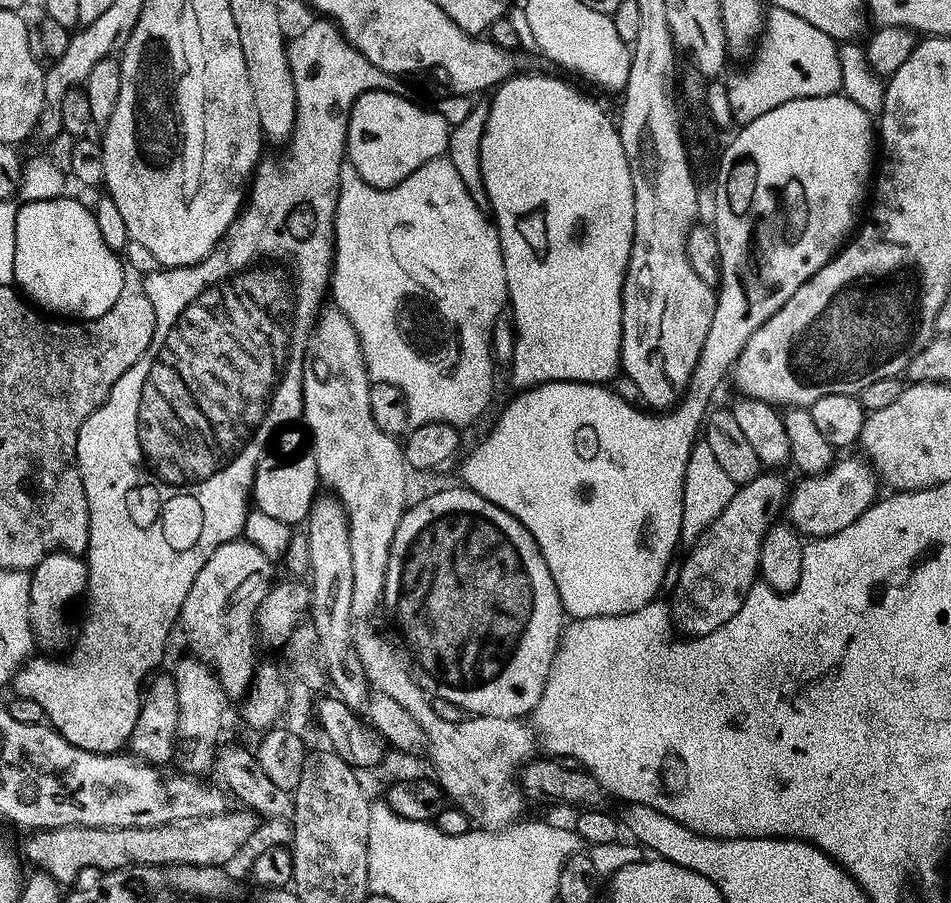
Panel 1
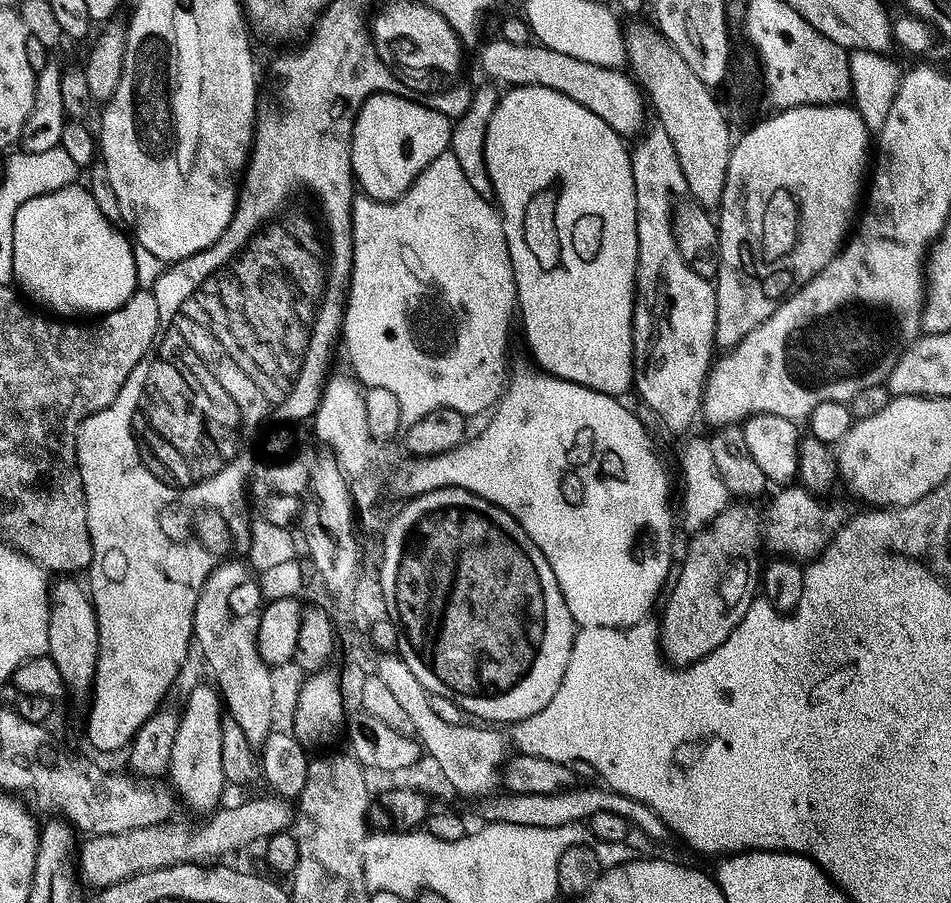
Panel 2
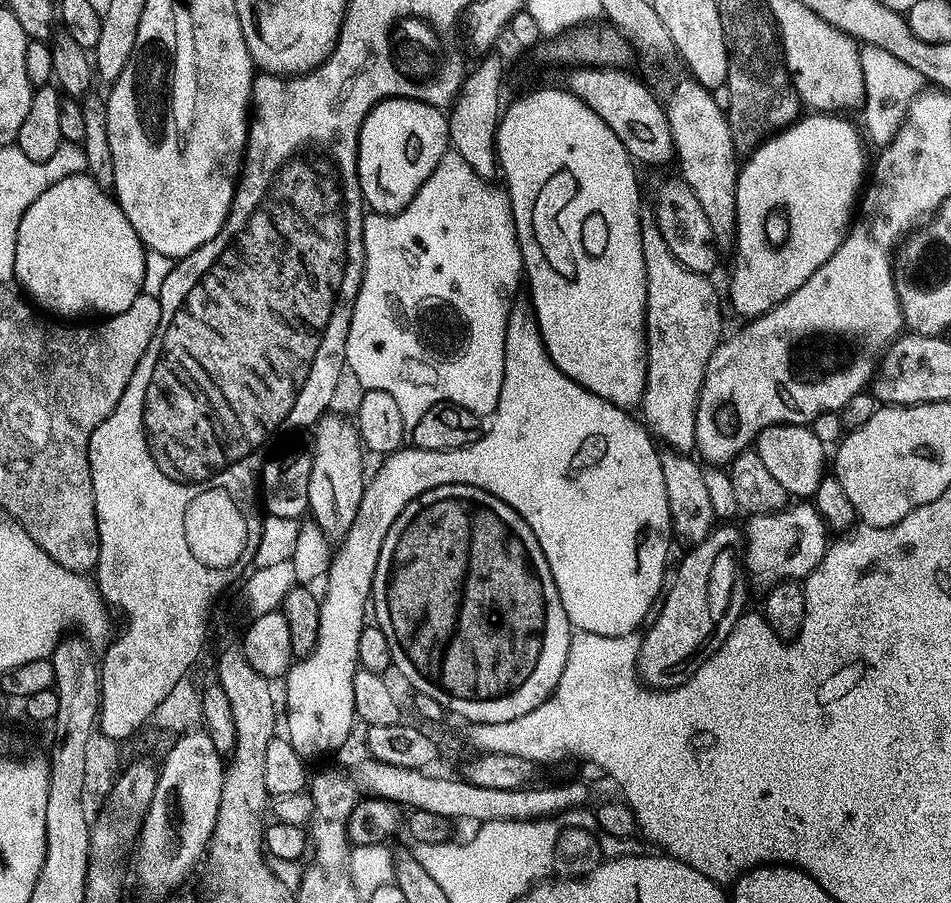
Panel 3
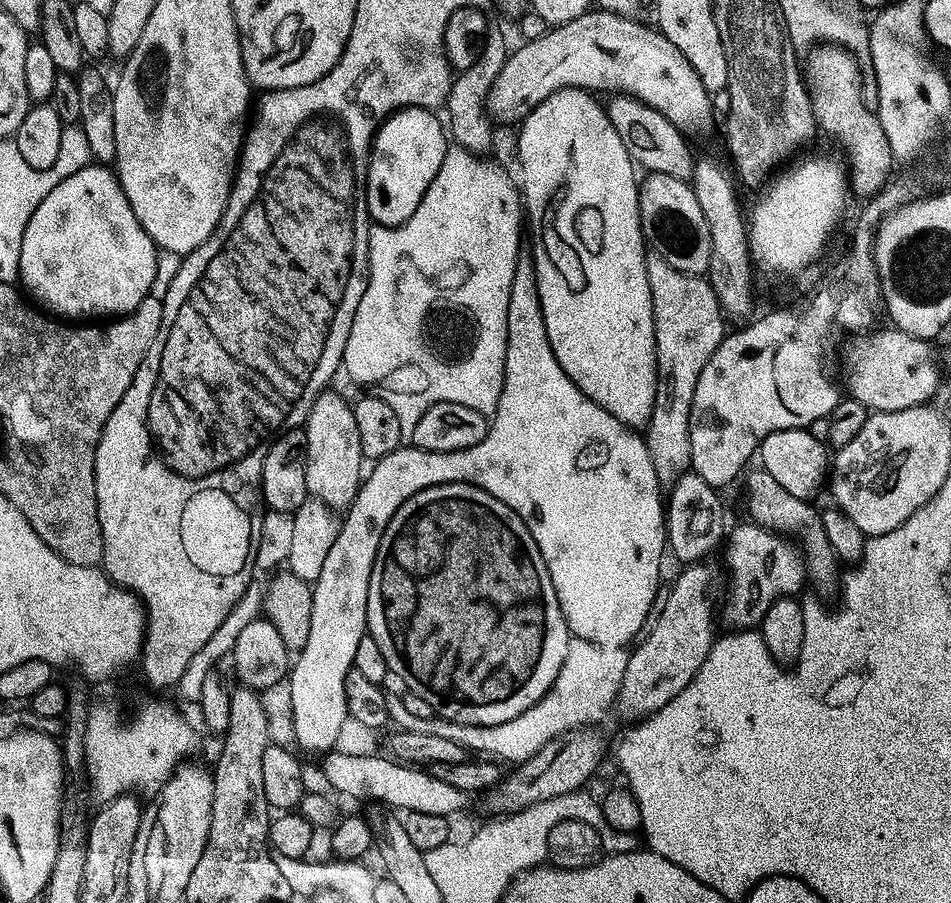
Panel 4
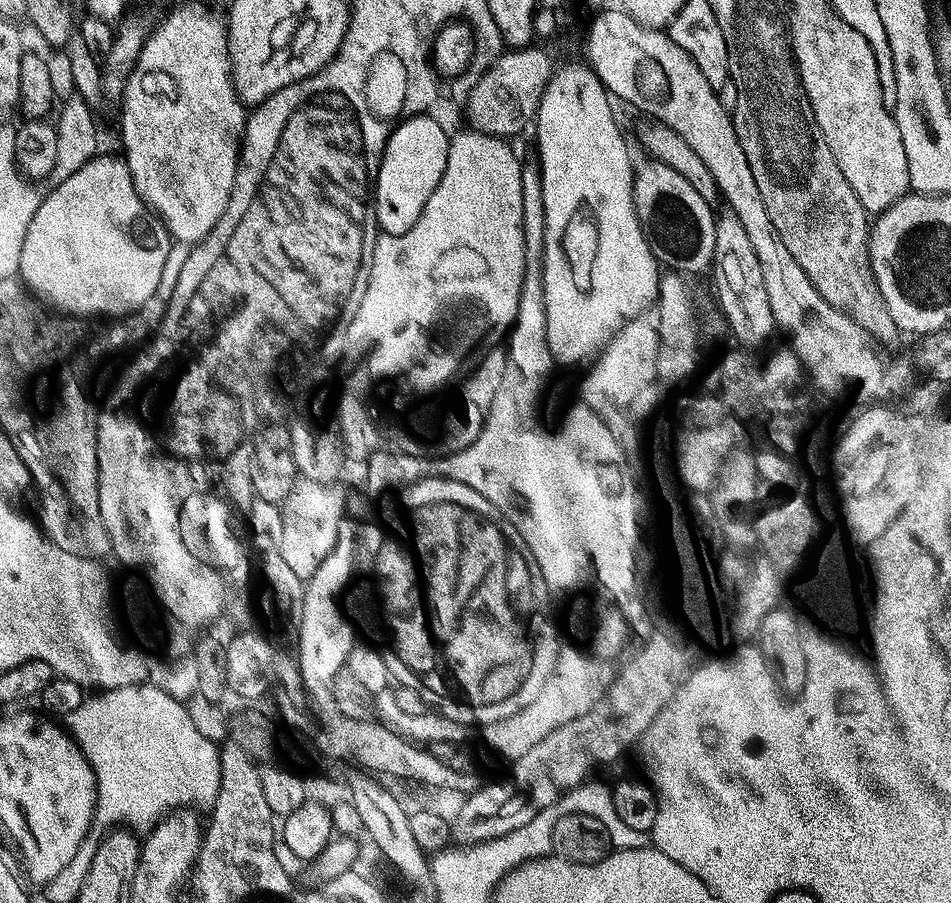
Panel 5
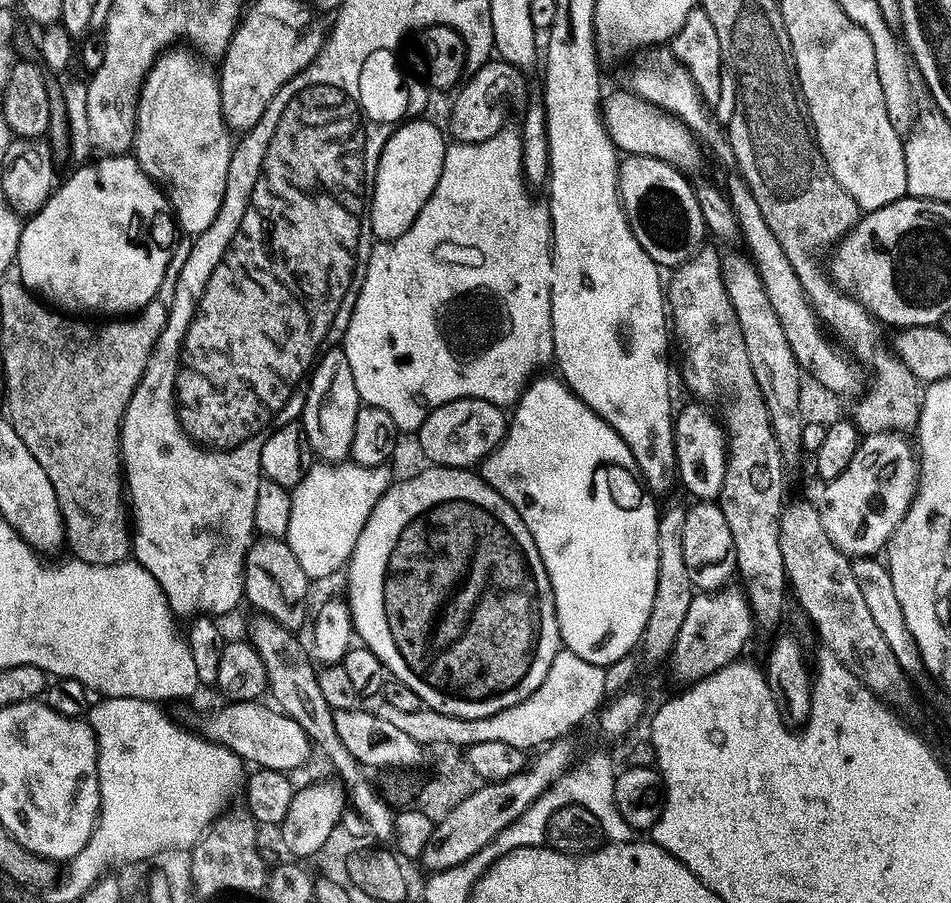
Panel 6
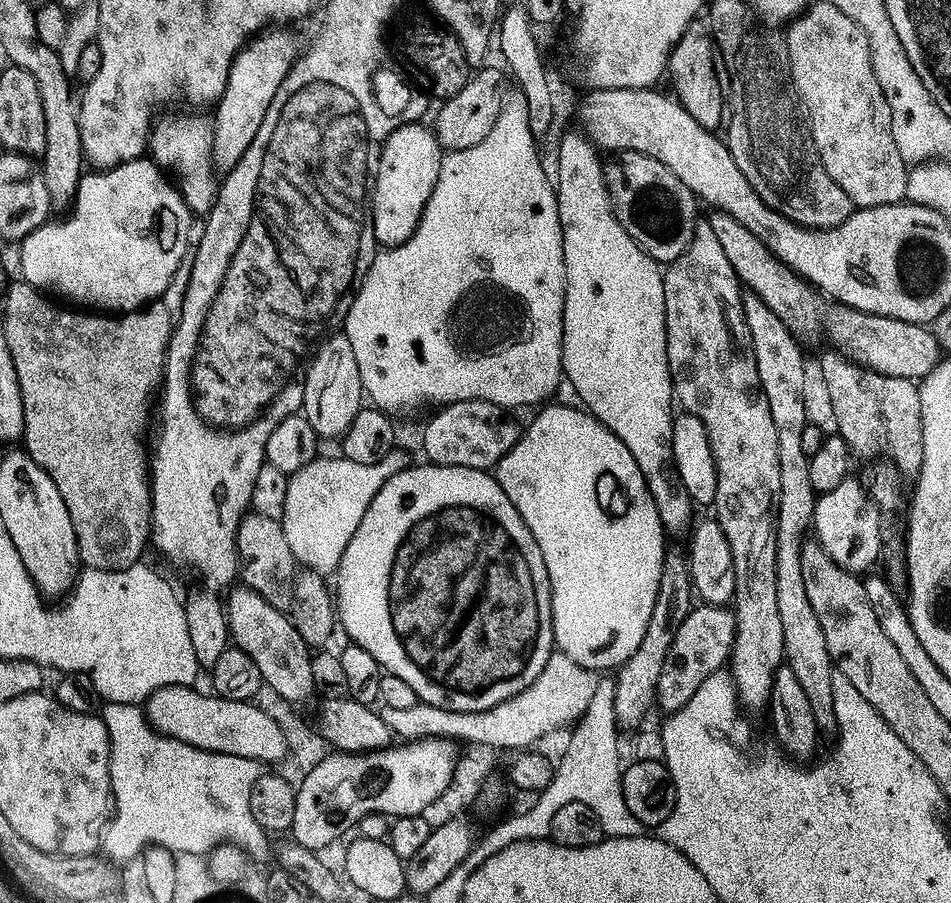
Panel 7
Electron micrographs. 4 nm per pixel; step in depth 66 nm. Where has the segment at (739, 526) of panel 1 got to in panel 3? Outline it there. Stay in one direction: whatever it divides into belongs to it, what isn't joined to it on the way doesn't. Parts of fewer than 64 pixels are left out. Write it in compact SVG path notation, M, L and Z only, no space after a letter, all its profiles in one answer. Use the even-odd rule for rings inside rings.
M724 524L721 526L716 526L712 529L712 532L704 541L702 541L698 545L694 545L689 547L687 551L684 553L685 556L681 558L680 565L676 568L676 577L671 577L670 583L667 585L666 591L662 596L662 603L659 605L658 611L655 613L656 621L653 622L652 625L648 628L648 633L643 633L641 642L640 642L640 662L638 665L638 671L640 674L640 679L644 681L645 684L648 685L649 688L653 690L663 690L665 688L673 687L673 685L681 684L682 682L686 682L688 677L692 675L693 672L696 671L698 665L704 663L708 657L714 655L718 649L722 646L722 642L728 637L730 633L732 633L732 627L736 625L736 621L740 619L741 616L744 615L746 611L746 605L744 603L748 600L748 588L750 589L750 580L746 575L746 569L742 563L741 556L744 550L744 537L742 535L741 529L739 527L736 528L732 524Z

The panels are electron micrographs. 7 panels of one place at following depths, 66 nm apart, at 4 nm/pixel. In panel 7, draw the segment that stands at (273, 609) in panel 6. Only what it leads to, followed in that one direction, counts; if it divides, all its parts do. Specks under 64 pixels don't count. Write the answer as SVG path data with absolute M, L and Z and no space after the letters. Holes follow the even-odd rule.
M249 511L240 517L240 525L236 531L236 550L238 576L243 587L256 591L270 606L291 609L292 585L298 575L298 565L290 550L290 542L286 542L283 523L263 517L256 511Z

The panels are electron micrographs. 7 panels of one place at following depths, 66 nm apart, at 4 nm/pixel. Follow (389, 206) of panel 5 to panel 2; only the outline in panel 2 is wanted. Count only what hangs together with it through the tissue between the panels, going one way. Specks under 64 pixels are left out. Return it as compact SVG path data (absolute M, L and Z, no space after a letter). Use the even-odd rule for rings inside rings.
M395 91L375 92L364 99L358 110L354 130L352 131L352 174L359 191L372 200L397 200L438 158L438 154L449 151L453 121L438 110L428 107L427 103L407 100L404 96L395 96Z

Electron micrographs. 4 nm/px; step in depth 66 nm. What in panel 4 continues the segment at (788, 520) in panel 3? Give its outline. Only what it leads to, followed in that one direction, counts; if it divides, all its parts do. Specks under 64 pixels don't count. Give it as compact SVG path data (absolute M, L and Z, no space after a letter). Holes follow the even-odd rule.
M745 522L726 536L728 544L728 568L726 564L726 595L722 600L722 620L736 630L752 630L764 621L766 610L784 596L795 597L796 591L806 584L806 557L797 541L787 535L773 532L763 524Z

